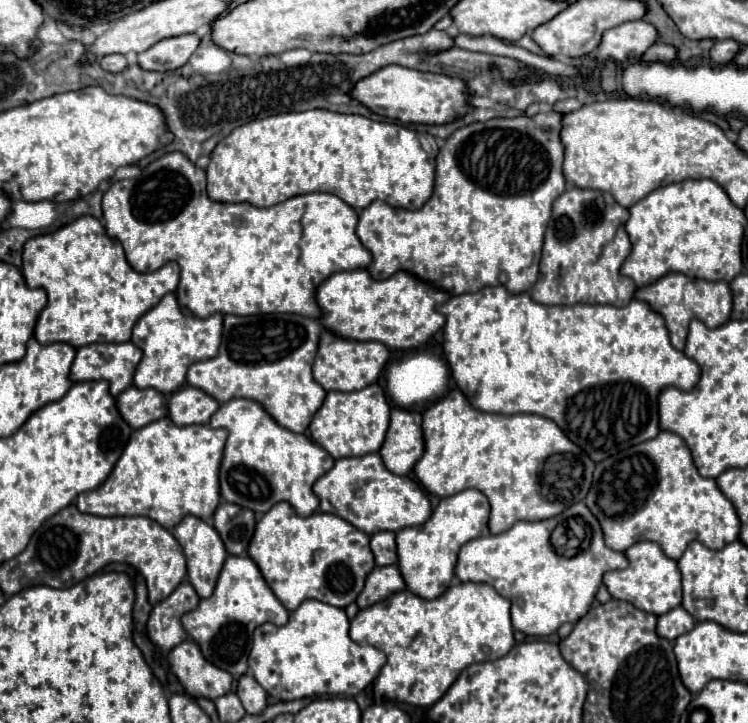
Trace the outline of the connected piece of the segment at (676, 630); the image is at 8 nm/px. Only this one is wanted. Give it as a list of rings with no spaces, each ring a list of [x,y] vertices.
[[[675,607],[675,609],[667,611],[657,621],[657,633],[659,633],[659,637],[665,637],[669,641],[673,641],[679,635],[691,631],[693,627],[695,627],[695,619],[683,607]]]

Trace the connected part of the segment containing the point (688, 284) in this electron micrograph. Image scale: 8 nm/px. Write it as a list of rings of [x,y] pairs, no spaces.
[[[669,273],[655,281],[653,285],[637,289],[635,297],[641,301],[647,301],[657,313],[665,317],[669,337],[675,349],[683,349],[687,339],[687,329],[691,319],[703,321],[707,327],[719,327],[729,321],[731,315],[731,287],[727,287],[727,281],[705,281],[705,279],[693,279],[683,273]]]

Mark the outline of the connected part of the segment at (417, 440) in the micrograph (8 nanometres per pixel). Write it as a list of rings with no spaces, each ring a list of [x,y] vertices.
[[[395,407],[385,443],[379,451],[391,473],[407,475],[425,451],[421,415],[417,411]]]

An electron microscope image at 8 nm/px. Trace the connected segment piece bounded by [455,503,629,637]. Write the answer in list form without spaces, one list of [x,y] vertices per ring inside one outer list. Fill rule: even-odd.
[[[575,503],[557,517],[545,521],[517,521],[509,531],[499,535],[483,535],[469,543],[465,543],[459,551],[459,561],[455,575],[461,581],[473,583],[487,583],[491,585],[501,597],[513,601],[511,605],[511,619],[517,631],[523,631],[531,637],[547,637],[555,633],[563,623],[577,623],[591,607],[603,575],[607,571],[625,569],[629,565],[625,553],[617,553],[609,549],[603,541],[603,531],[595,515],[587,509],[585,503]],[[575,527],[583,527],[583,533],[577,533]]]

